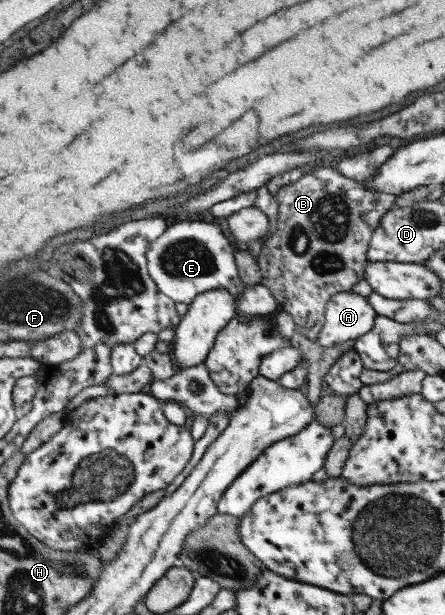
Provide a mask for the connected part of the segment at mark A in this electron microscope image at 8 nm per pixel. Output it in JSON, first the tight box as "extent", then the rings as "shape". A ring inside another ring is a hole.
{"extent":[316,292,376,348],"shape":[[[336,292],[327,304],[324,324],[316,336],[320,348],[332,348],[367,335],[376,314],[366,296],[354,292]]]}

